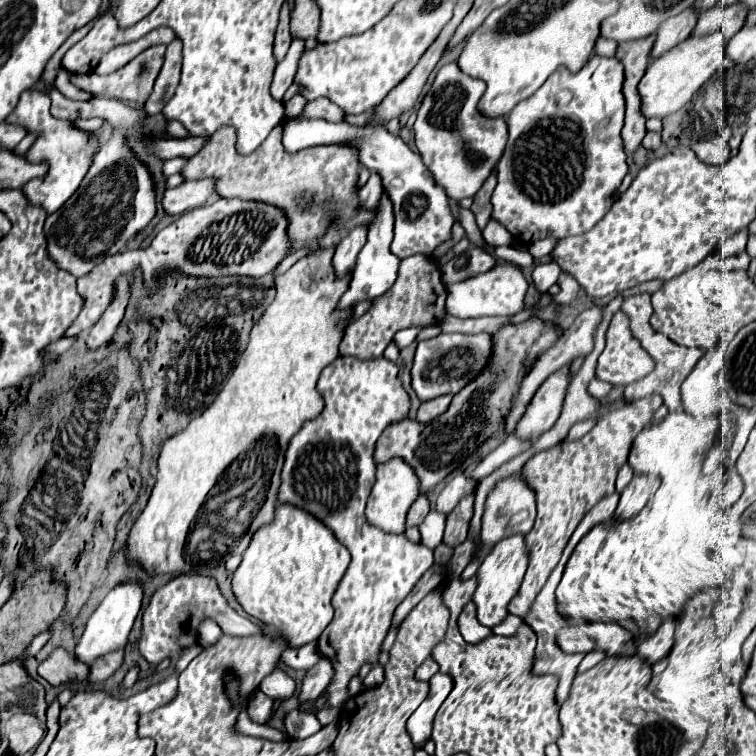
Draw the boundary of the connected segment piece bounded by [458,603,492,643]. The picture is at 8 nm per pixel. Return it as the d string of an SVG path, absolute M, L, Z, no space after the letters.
M466 603L462 613L458 615L458 631L466 643L480 643L482 639L490 637L492 631L488 627L482 627L476 621L476 609L474 603Z

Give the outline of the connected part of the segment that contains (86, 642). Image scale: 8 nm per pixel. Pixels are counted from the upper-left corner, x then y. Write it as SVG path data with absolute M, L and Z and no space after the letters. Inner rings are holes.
M124 581L118 583L108 595L106 599L98 605L98 609L92 613L92 617L86 623L86 629L76 645L76 657L84 663L94 663L96 657L106 655L110 651L122 649L126 645L128 633L134 625L134 619L142 607L142 597L144 597L144 587L140 581Z

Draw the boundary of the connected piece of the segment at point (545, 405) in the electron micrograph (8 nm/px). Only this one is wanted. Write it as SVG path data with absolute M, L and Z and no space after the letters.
M570 365L558 369L540 385L532 403L528 405L528 411L524 413L522 421L516 427L516 437L536 441L542 433L546 433L560 417L568 385L570 385Z

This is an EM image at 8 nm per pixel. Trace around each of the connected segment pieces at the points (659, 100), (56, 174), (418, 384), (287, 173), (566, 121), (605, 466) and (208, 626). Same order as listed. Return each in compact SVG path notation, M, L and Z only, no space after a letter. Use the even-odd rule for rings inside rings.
M710 33L704 37L688 37L686 41L674 45L666 53L662 53L658 59L654 59L648 65L648 71L644 73L638 91L642 97L642 113L644 117L664 117L678 109L682 109L692 95L710 79L710 75L716 69L729 69L734 63L727 57L724 47L726 41L722 33Z
M24 91L24 95L20 97L16 109L8 115L6 123L22 125L30 133L40 135L38 141L34 143L34 147L26 153L26 159L34 161L34 163L48 161L50 171L48 171L46 179L42 179L42 181L32 179L22 191L26 193L30 203L44 207L48 213L58 211L72 197L72 193L78 189L78 185L84 179L88 167L92 165L92 155L94 155L94 149L96 149L96 141L88 133L72 127L70 121L52 119L52 115L50 115L50 97L42 91Z
M442 333L434 339L420 341L412 367L412 387L420 401L430 401L440 395L456 395L464 389L486 365L492 355L492 335L476 333Z
M220 127L216 129L208 141L204 143L204 147L192 155L186 165L182 167L180 175L184 177L184 181L192 181L192 179L214 179L214 191L220 197L238 197L238 199L252 199L252 201L264 201L264 203L272 203L276 207L284 207L284 211L288 211L288 221L290 221L290 229L292 231L292 251L296 247L300 247L300 243L310 243L312 239L316 239L316 251L330 247L330 245L338 245L338 241L358 223L370 223L374 219L374 211L358 211L358 189L356 189L356 179L358 179L358 165L356 163L356 155L352 155L352 151L348 151L346 147L308 147L296 153L286 153L282 143L280 143L280 127L274 127L272 133L268 135L268 139L264 139L264 143L252 153L252 155L240 155L236 153L234 141L236 135L232 131L232 127Z
M592 55L588 63L572 75L564 67L524 103L518 103L508 115L508 145L496 165L496 189L492 195L492 219L504 225L516 241L534 243L546 237L564 239L590 231L612 207L610 195L620 187L628 173L626 153L622 149L620 127L624 123L624 67L616 57Z
M660 395L642 397L606 413L596 427L578 441L562 441L548 451L536 453L524 467L522 475L536 491L538 517L532 531L526 535L526 547L530 553L530 567L524 575L520 591L508 605L508 613L524 615L532 605L540 587L544 587L548 575L556 567L564 545L582 517L604 497L615 490L616 475L627 461L634 437L652 419L654 411L662 405Z
M204 619L198 627L198 643L202 647L208 647L208 645L216 643L216 639L220 639L220 635L222 635L222 631L220 631L218 623L212 621L212 619Z

